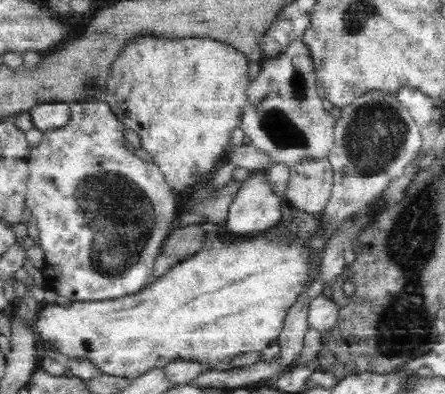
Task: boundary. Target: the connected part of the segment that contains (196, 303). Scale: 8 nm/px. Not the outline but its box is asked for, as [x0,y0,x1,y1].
[30,232,305,377]

